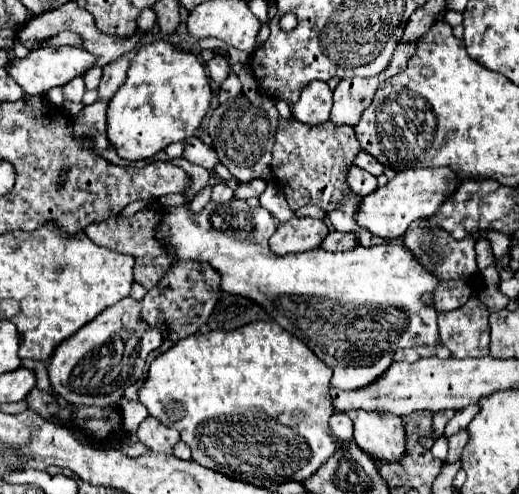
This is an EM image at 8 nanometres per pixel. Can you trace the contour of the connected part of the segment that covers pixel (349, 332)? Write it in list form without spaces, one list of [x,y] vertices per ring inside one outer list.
[[[231,199],[229,203],[215,203],[215,201],[209,201],[199,213],[191,211],[189,205],[179,205],[179,207],[165,207],[163,209],[163,215],[159,219],[159,225],[155,229],[155,239],[159,239],[159,243],[169,251],[169,255],[173,257],[173,265],[179,263],[179,261],[201,261],[201,263],[209,263],[215,271],[219,271],[221,275],[221,291],[223,293],[231,293],[231,295],[241,295],[241,297],[247,297],[255,303],[259,303],[261,307],[265,307],[267,315],[273,317],[275,323],[279,323],[283,329],[287,329],[289,333],[293,333],[297,339],[301,339],[307,347],[311,347],[311,351],[323,361],[327,363],[331,369],[333,369],[333,379],[331,379],[331,387],[337,387],[337,389],[355,390],[367,386],[367,383],[373,383],[379,375],[383,375],[383,371],[387,371],[387,367],[393,363],[393,355],[395,351],[399,349],[399,339],[417,339],[419,345],[427,345],[427,347],[437,347],[441,345],[441,339],[439,339],[439,329],[437,329],[437,311],[435,307],[427,307],[423,305],[421,301],[421,295],[423,293],[433,293],[437,289],[437,277],[425,269],[421,269],[421,265],[415,261],[415,257],[411,255],[411,251],[403,245],[397,245],[393,241],[385,241],[377,247],[357,247],[353,251],[345,251],[345,253],[331,253],[331,251],[323,251],[323,249],[311,249],[311,251],[305,251],[305,253],[297,253],[297,255],[285,255],[285,257],[279,257],[275,255],[271,249],[269,249],[269,237],[273,235],[275,231],[275,219],[273,215],[263,209],[263,207],[249,207],[245,201],[239,201],[239,199]]]

